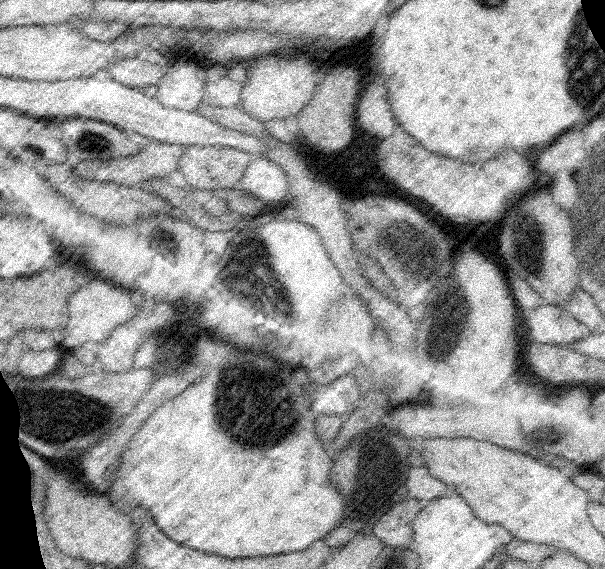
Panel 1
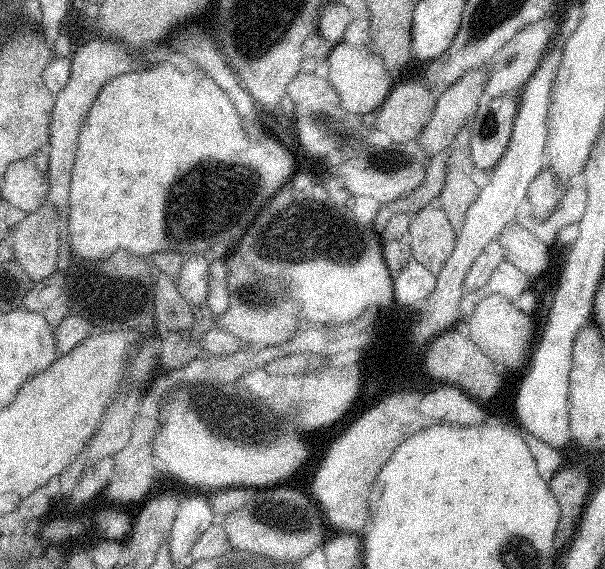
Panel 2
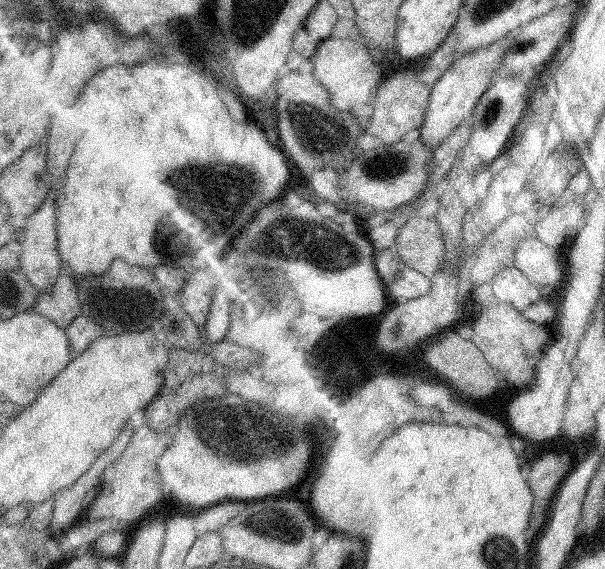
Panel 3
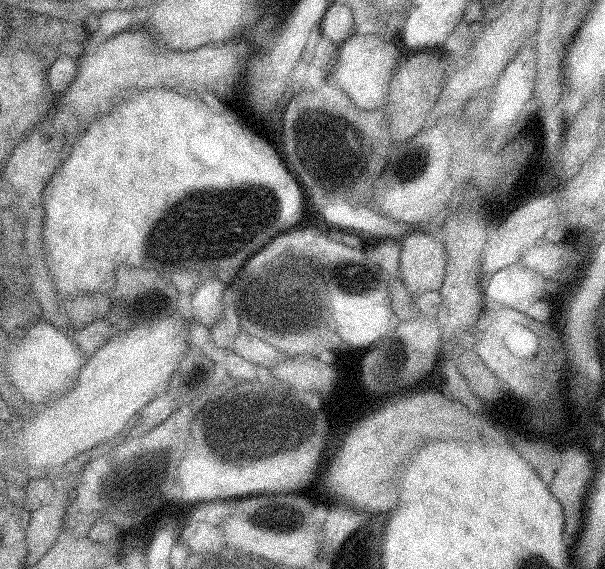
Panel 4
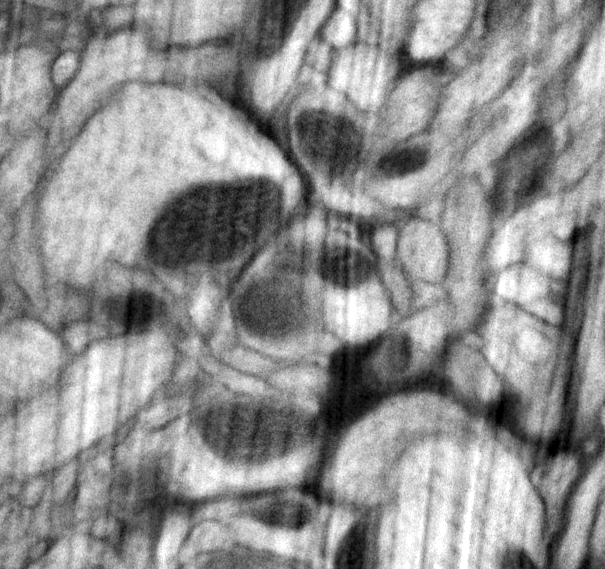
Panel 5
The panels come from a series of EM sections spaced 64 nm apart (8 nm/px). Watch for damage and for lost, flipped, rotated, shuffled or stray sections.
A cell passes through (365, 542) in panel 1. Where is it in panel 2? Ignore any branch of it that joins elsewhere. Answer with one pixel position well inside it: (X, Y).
(35, 239)

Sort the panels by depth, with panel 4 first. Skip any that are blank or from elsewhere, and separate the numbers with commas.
4, 5, 3, 2, 1

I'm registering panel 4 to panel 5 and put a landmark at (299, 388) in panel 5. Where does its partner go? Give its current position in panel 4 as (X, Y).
(301, 380)

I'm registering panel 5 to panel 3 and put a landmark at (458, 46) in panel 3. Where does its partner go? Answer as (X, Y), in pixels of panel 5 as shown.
(467, 52)

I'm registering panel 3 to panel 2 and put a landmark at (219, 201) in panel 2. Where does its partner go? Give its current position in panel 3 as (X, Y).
(203, 202)

